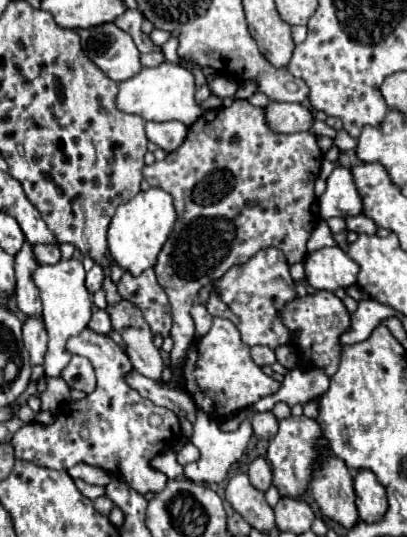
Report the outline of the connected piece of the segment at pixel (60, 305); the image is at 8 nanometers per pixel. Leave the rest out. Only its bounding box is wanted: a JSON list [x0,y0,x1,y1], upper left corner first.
[33,260,93,378]

